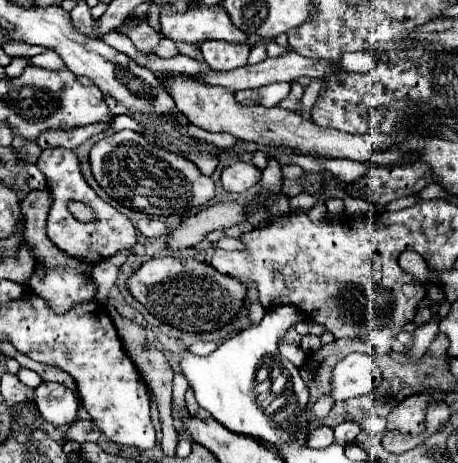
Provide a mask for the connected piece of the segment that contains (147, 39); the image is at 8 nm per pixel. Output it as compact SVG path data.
M142 22L142 24L122 24L120 28L118 28L118 32L122 32L122 34L126 34L132 42L134 42L134 46L138 48L138 50L142 50L144 54L152 54L150 50L160 42L160 34L154 30L154 28L150 28L146 22Z

